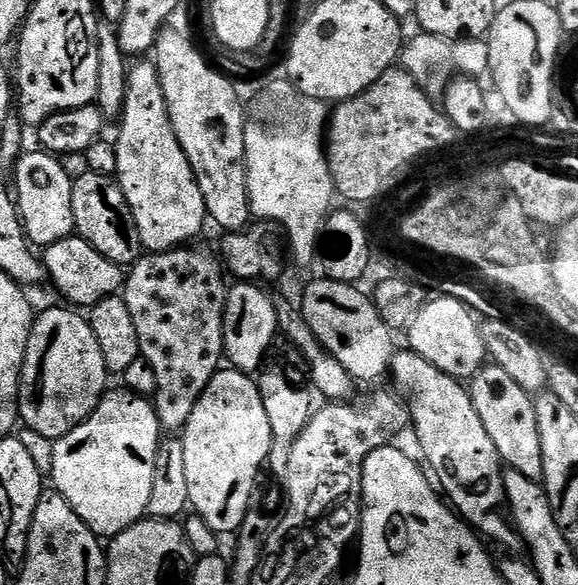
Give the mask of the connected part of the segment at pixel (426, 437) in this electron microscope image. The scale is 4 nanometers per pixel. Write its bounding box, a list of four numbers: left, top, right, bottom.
[389,348,525,555]

